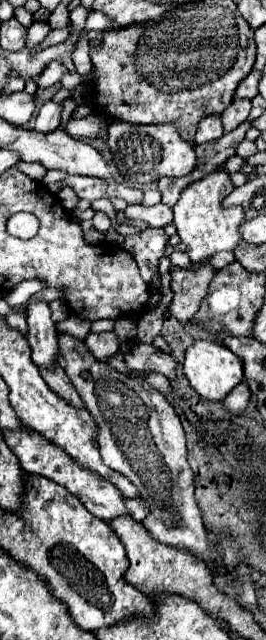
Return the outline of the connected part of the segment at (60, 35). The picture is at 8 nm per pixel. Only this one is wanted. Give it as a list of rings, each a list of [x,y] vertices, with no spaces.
[[[71,23],[65,29],[51,29],[46,38],[37,45],[36,49],[38,52],[45,48],[63,43],[70,35]]]

